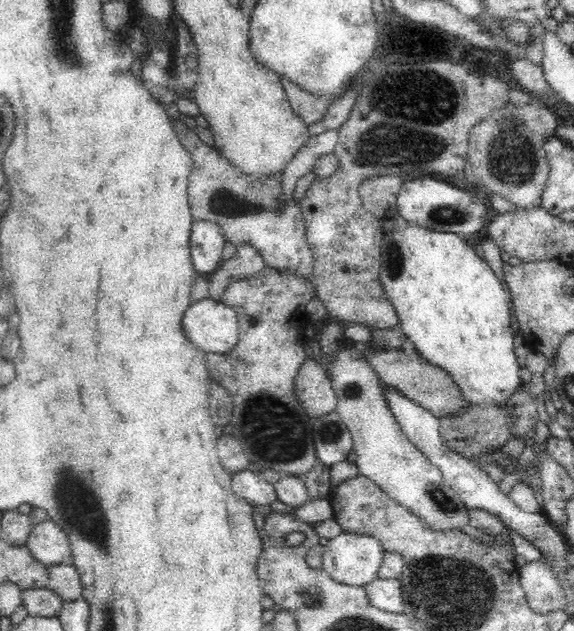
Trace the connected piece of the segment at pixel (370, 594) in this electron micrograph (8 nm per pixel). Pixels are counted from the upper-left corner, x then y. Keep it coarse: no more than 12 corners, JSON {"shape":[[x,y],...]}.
{"shape":[[375,579],[365,587],[371,607],[405,615],[399,579]]}

